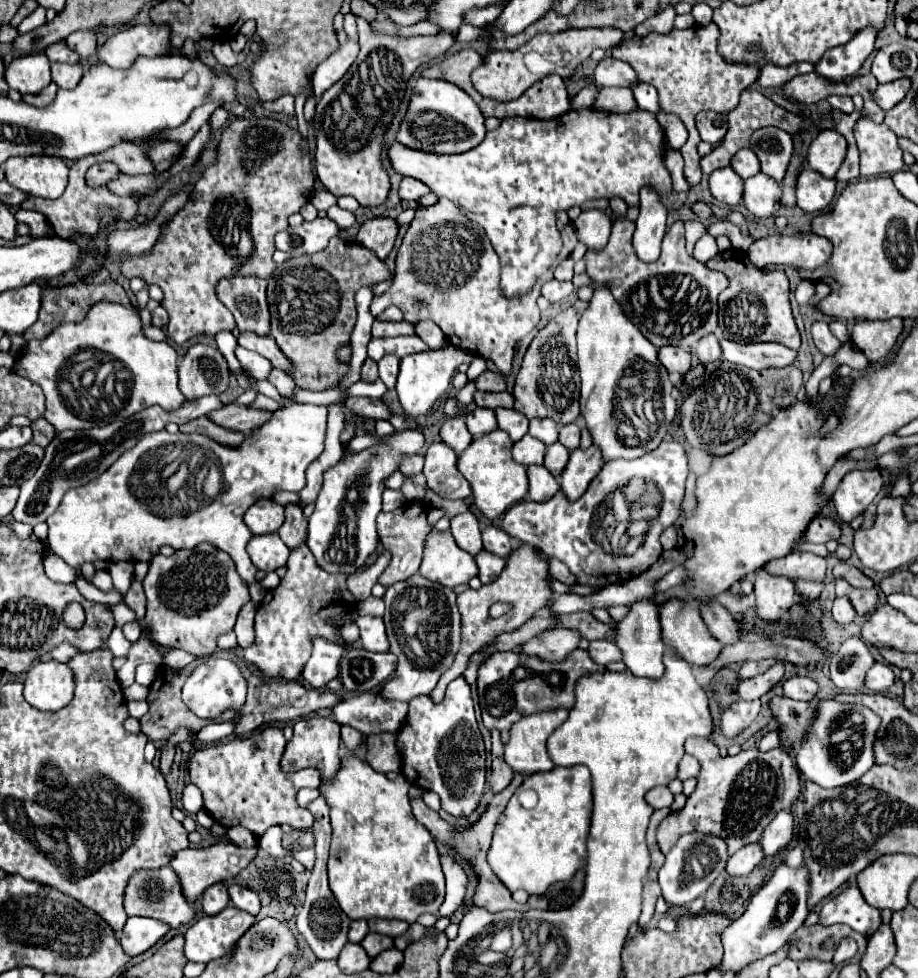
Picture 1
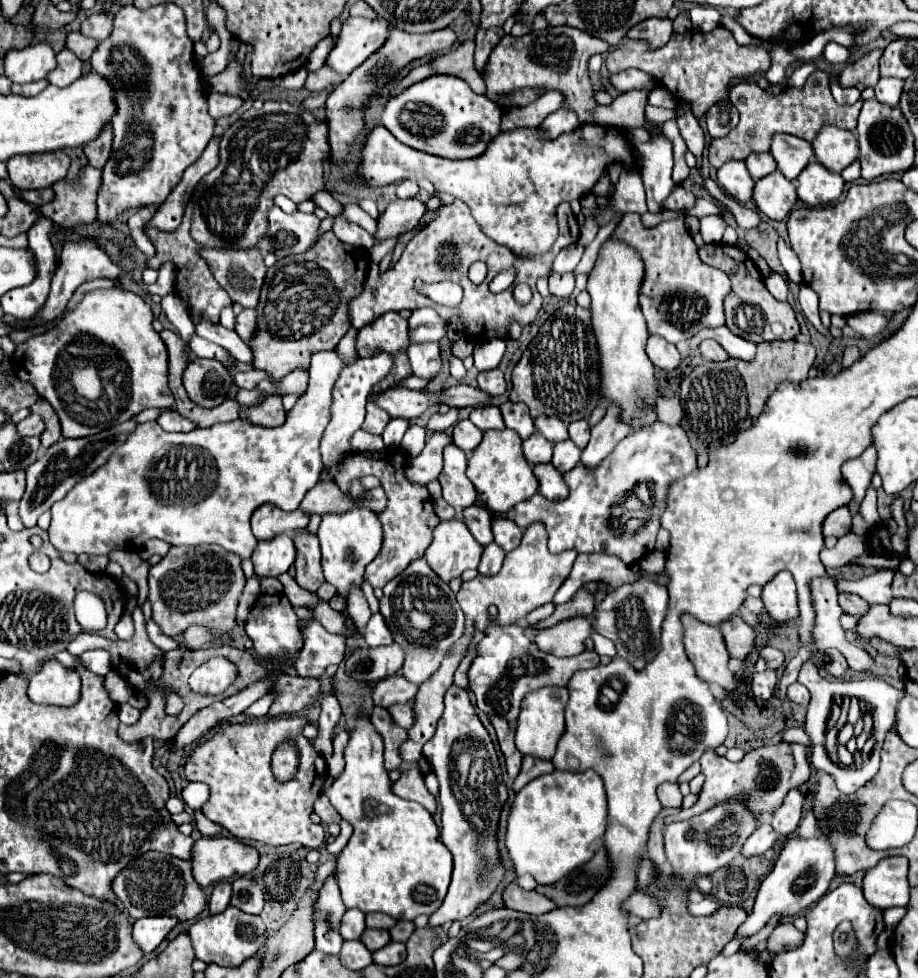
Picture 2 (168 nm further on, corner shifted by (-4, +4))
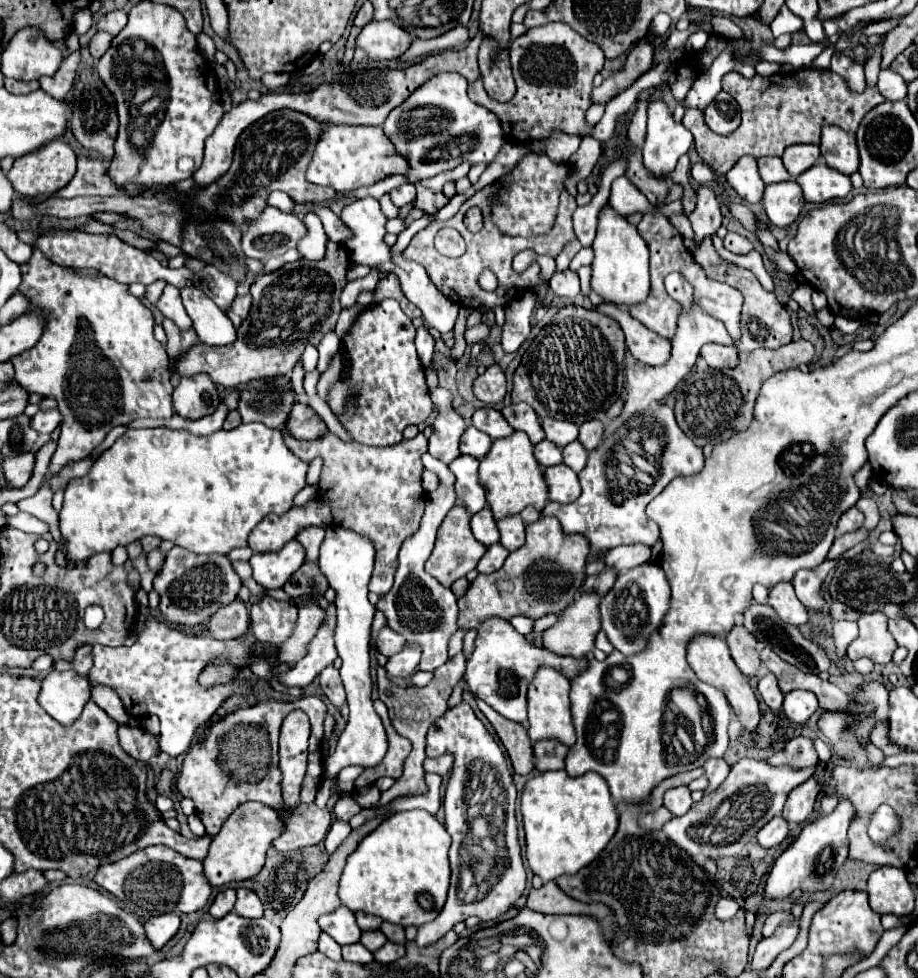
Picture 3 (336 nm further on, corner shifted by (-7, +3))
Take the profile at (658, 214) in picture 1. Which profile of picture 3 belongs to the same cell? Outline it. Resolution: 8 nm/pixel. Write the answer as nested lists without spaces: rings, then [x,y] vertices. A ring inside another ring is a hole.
[[[665,102],[649,104],[647,138],[643,144],[643,164],[655,178],[667,180],[677,160],[687,154],[693,136],[683,124],[677,124]]]

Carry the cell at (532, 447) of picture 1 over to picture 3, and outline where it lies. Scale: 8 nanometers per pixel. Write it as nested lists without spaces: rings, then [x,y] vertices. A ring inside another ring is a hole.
[[[541,440],[539,444],[535,444],[535,458],[537,458],[537,462],[539,462],[543,468],[555,466],[555,464],[563,462],[563,458],[561,458],[561,448],[555,446],[555,444],[549,442],[549,440]]]

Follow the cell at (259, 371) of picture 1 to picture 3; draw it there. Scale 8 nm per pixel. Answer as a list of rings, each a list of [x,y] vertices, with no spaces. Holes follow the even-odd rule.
[[[187,286],[181,290],[183,306],[193,320],[193,328],[199,340],[207,346],[227,346],[237,338],[233,322],[227,314],[199,288]]]

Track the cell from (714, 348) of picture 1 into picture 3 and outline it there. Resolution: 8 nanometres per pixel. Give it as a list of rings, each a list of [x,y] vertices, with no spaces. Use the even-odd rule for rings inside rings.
[[[705,344],[701,348],[701,356],[711,368],[733,368],[733,366],[737,366],[737,354],[739,352],[733,346]]]

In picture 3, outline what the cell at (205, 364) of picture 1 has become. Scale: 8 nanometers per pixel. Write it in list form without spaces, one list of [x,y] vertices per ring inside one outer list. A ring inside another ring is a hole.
[[[209,374],[183,376],[179,386],[173,392],[173,408],[179,416],[185,418],[203,418],[213,414],[221,404],[219,386],[211,380]]]

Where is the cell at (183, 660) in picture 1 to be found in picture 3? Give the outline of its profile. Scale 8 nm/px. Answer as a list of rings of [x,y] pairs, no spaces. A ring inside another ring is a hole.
[[[239,598],[215,612],[207,624],[207,632],[217,640],[235,640],[247,634],[249,614],[245,602]]]

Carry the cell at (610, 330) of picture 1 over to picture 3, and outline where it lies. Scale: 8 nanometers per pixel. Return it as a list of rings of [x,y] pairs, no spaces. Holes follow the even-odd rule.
[[[609,206],[599,214],[597,238],[593,242],[595,260],[591,264],[591,288],[609,304],[615,306],[637,306],[643,304],[649,296],[649,248],[639,236],[637,228],[631,226],[625,218],[611,212]]]

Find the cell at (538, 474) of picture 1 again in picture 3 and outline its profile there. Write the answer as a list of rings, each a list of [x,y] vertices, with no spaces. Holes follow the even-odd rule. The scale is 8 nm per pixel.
[[[565,464],[545,468],[543,476],[549,486],[549,500],[559,502],[559,504],[569,504],[579,498],[581,490],[579,490],[577,474],[571,468],[567,468]]]

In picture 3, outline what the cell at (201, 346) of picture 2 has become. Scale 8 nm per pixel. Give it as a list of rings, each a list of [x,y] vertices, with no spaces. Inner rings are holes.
[[[167,284],[167,286],[163,288],[163,294],[161,294],[159,302],[157,302],[157,308],[161,310],[161,314],[163,314],[165,318],[171,318],[171,320],[179,326],[179,330],[181,330],[181,328],[183,328],[183,330],[189,330],[189,328],[193,326],[193,324],[191,324],[191,318],[187,316],[185,308],[183,308],[183,304],[181,304],[179,288],[175,288],[175,286]]]

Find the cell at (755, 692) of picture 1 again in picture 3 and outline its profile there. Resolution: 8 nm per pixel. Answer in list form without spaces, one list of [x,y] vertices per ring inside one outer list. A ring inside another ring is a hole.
[[[765,674],[761,680],[759,680],[759,686],[757,686],[763,702],[771,708],[771,710],[781,710],[783,706],[783,692],[779,690],[777,686],[777,678],[773,674]]]

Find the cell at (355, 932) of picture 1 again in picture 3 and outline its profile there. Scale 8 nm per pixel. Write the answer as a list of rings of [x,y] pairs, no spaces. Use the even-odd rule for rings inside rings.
[[[341,906],[333,914],[319,918],[319,924],[321,924],[321,930],[327,932],[339,944],[355,944],[361,938],[361,930],[357,926],[355,912],[347,910],[347,906]]]

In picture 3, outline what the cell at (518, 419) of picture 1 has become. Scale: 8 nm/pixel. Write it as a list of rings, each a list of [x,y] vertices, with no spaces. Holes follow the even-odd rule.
[[[509,404],[501,410],[501,414],[505,416],[505,420],[515,428],[515,430],[523,430],[529,440],[533,444],[537,444],[539,440],[545,438],[543,428],[541,428],[541,420],[537,418],[537,414],[531,410],[531,406],[527,404]]]

